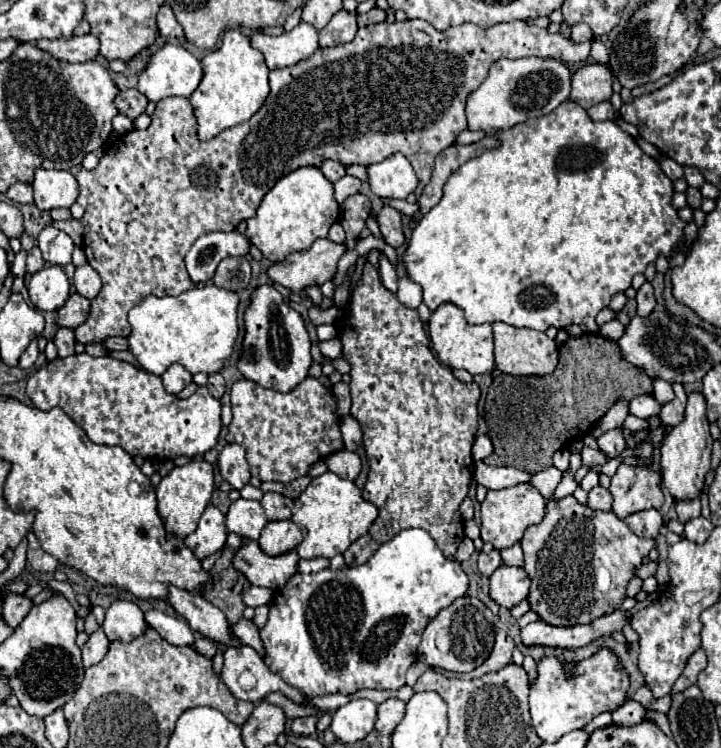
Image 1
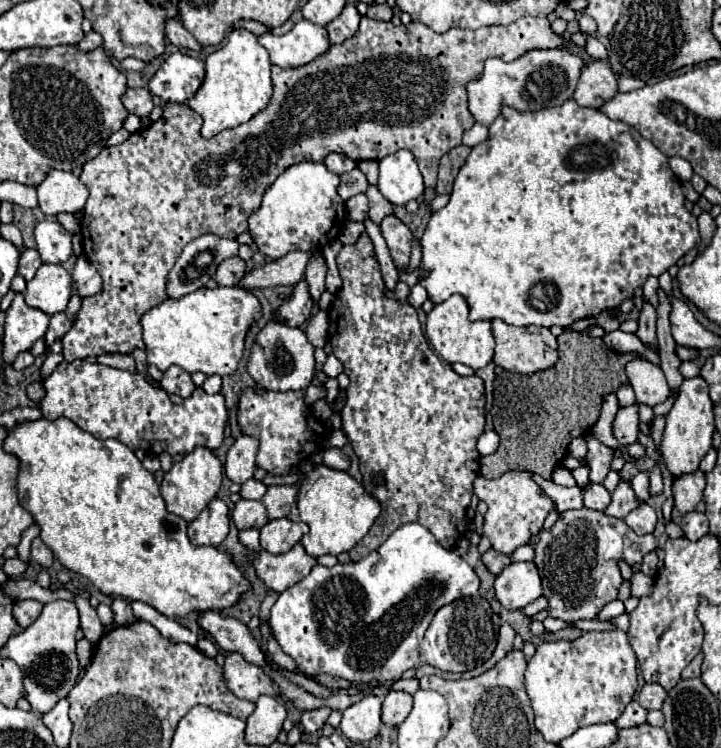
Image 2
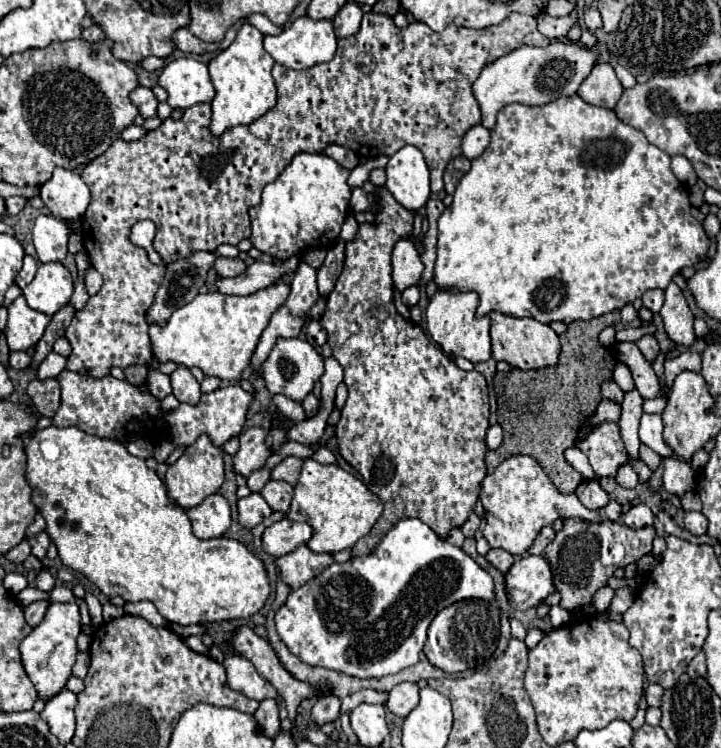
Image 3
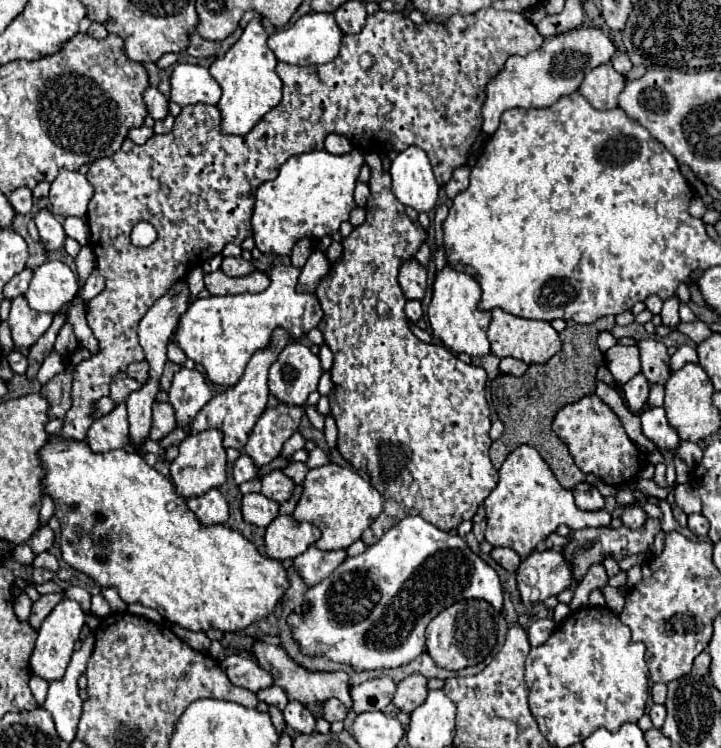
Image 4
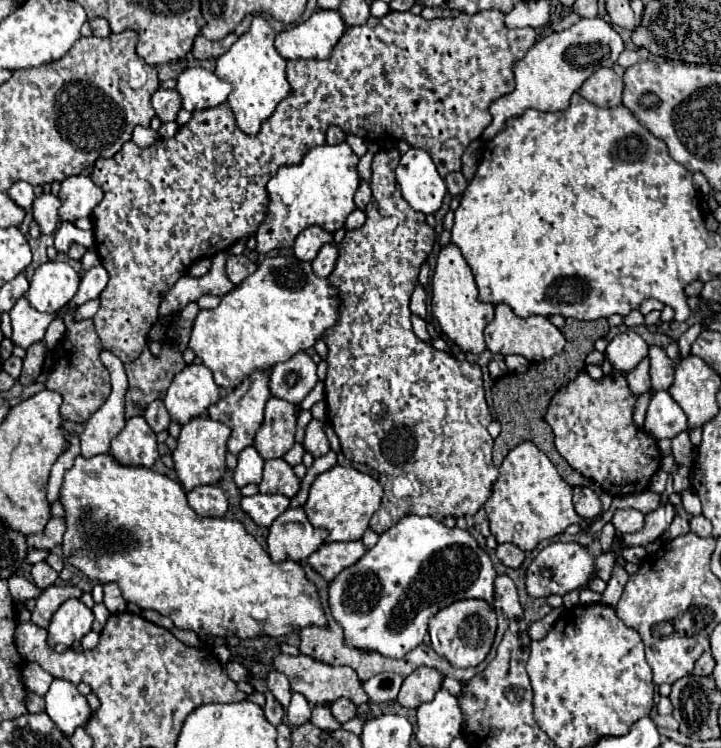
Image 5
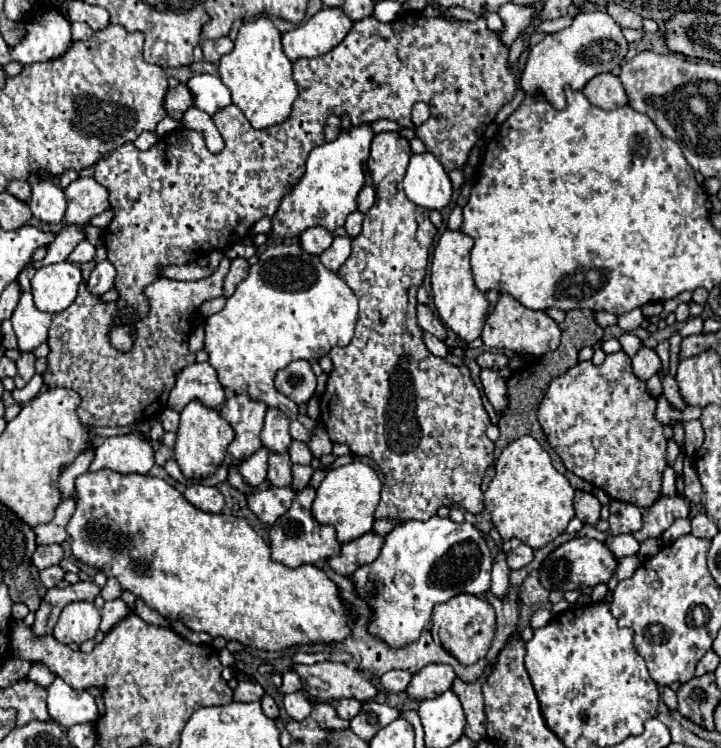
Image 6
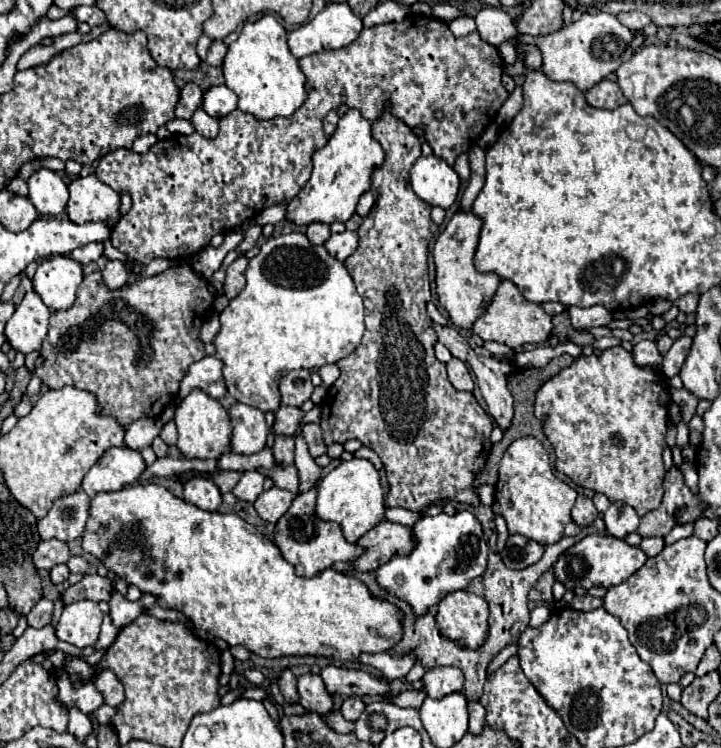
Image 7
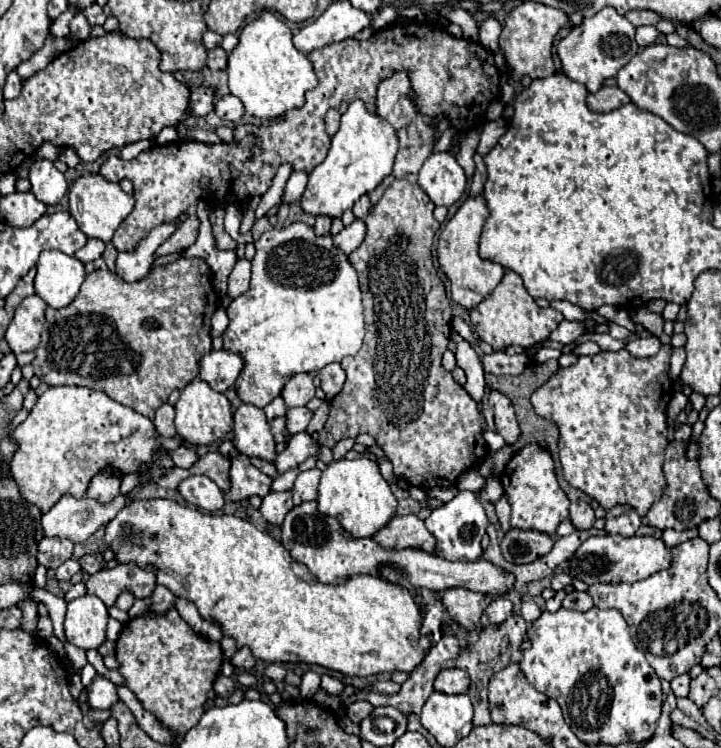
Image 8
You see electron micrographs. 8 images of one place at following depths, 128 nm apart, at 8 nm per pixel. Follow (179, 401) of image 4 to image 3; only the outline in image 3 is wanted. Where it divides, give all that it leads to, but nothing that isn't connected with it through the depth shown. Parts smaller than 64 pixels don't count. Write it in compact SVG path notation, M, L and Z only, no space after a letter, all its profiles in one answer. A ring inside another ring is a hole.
M178 366L170 374L170 382L172 382L172 394L180 402L198 404L198 400L200 400L200 384L196 382L196 378L190 374L190 370L186 366Z

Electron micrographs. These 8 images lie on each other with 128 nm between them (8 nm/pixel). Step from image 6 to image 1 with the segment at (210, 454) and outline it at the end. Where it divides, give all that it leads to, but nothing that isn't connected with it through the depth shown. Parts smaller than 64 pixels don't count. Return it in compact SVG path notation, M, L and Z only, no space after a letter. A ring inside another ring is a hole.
M194 458L190 464L174 468L168 476L162 478L162 482L156 486L156 498L158 498L158 514L164 520L168 538L176 536L184 540L190 532L194 532L202 512L212 500L212 490L214 490L212 464L208 464L202 458Z

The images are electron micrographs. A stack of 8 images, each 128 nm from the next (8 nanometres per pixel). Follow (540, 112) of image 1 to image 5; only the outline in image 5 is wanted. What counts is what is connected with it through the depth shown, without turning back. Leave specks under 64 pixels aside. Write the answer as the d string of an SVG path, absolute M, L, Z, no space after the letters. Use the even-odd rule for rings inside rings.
M582 18L572 24L568 30L552 32L534 44L534 48L516 62L514 66L514 90L494 100L490 106L492 122L482 132L484 140L492 140L506 124L510 116L520 116L528 108L536 110L562 110L568 108L570 96L584 84L586 78L592 76L602 66L614 66L620 52L624 50L624 42L616 30L602 18Z

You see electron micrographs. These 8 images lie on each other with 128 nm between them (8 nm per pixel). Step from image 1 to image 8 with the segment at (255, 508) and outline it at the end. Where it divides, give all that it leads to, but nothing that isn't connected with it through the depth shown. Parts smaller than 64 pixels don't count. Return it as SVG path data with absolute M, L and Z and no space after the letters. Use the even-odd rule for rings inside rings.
M268 492L262 498L262 506L260 512L262 516L270 522L270 524L282 524L284 516L292 510L294 502L292 502L292 492Z

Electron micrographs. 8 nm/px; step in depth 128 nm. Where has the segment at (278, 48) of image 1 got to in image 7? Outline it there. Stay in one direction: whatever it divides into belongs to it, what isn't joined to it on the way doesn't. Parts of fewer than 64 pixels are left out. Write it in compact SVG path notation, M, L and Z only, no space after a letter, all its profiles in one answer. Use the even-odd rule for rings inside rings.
M326 4L324 10L310 22L288 34L292 56L304 58L322 50L342 48L358 38L362 20L350 12L348 4Z

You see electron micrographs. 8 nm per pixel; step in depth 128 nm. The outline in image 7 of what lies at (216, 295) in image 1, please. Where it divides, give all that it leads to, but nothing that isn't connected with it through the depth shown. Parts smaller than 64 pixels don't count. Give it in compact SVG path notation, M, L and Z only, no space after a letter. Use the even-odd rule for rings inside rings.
M300 232L268 238L246 268L244 290L220 312L220 332L214 338L216 358L224 362L228 392L242 404L274 412L280 408L278 380L296 368L320 368L348 356L364 334L364 304L344 264L334 260L324 246L314 246ZM309 423L302 426L302 436L304 440L308 442L308 448L310 448L310 454L314 458L326 454L326 444L322 440L322 430L320 425L316 423Z

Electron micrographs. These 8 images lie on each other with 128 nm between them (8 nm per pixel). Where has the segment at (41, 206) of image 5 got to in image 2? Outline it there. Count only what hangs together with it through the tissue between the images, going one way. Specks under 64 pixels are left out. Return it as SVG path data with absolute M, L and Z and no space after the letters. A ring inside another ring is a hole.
M44 220L34 230L38 252L42 262L50 264L62 264L72 256L72 244L70 244L70 232L66 232L58 222Z

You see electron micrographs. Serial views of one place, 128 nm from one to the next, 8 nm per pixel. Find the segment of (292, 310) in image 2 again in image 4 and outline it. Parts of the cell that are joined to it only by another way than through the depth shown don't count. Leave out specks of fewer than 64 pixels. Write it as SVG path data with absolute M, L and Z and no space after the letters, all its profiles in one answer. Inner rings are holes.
M316 250L310 254L310 258L306 260L304 268L300 270L300 278L298 278L298 292L314 292L320 284L320 280L328 274L328 260L324 256L324 252ZM276 328L272 332L272 338L270 338L270 346L268 348L262 348L258 352L254 352L254 356L250 358L248 366L246 366L246 372L242 376L242 380L236 384L236 386L230 386L228 390L216 394L196 416L194 420L188 424L186 432L188 434L198 434L202 430L208 430L208 428L216 428L224 434L224 448L236 448L236 450L242 450L246 446L246 440L256 424L256 420L260 418L260 414L264 412L266 408L266 402L268 402L268 370L270 370L270 364L274 364L278 352L292 342L292 336L288 330L284 328Z

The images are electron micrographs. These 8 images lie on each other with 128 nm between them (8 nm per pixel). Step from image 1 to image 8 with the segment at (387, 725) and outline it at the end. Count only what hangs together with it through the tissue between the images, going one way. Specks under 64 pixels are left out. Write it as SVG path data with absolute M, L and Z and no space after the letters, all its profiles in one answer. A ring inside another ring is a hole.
M446 668L438 672L434 680L434 690L442 694L464 694L470 686L470 678L460 668Z

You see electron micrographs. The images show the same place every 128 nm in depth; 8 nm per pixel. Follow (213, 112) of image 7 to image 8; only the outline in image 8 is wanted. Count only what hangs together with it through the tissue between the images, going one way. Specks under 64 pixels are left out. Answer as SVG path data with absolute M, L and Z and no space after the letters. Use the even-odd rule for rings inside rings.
M232 94L222 96L222 98L214 104L214 112L216 112L222 120L234 122L234 124L238 124L238 122L242 120L242 116L244 116L242 102L240 102L236 96L232 96Z

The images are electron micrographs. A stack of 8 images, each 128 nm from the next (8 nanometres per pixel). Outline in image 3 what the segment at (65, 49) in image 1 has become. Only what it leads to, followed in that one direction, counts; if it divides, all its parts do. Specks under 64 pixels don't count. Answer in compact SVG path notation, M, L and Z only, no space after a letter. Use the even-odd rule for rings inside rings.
M94 24L94 26L90 26L90 28L86 28L86 30L82 32L82 38L84 38L86 42L102 42L106 36L104 36L102 28Z

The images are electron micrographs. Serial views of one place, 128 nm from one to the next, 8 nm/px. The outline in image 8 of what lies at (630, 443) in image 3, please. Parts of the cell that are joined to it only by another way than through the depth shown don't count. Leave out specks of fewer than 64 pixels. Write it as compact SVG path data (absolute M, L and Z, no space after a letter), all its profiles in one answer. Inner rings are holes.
M656 336L650 338L636 338L626 344L626 350L636 358L650 358L660 350L660 340Z

